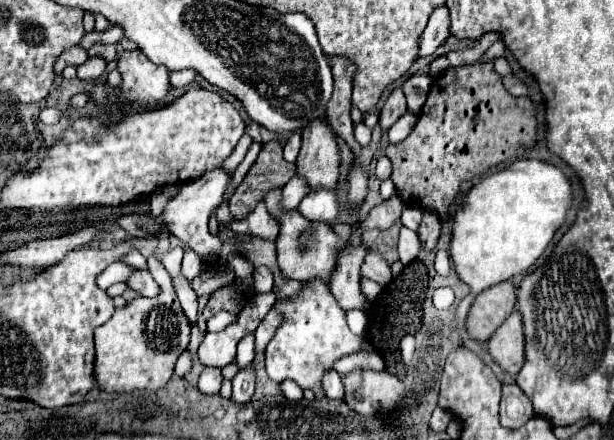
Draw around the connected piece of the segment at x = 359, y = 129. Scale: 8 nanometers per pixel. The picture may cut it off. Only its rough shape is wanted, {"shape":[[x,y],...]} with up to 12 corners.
{"shape":[[365,123],[355,125],[355,139],[361,147],[371,141],[371,129]]}

